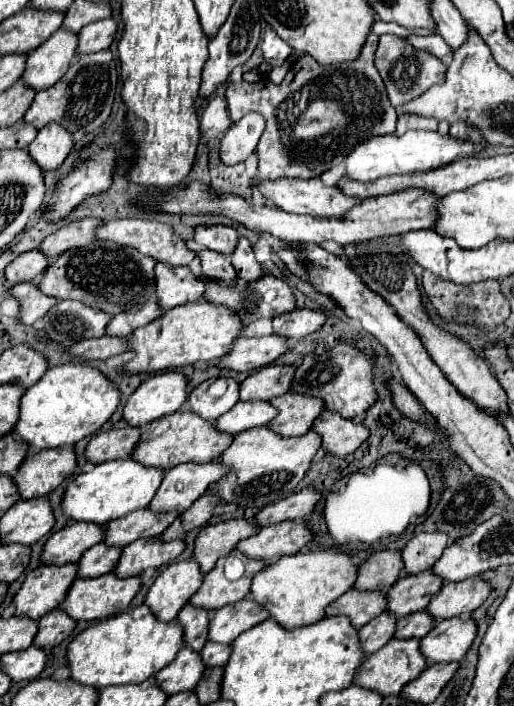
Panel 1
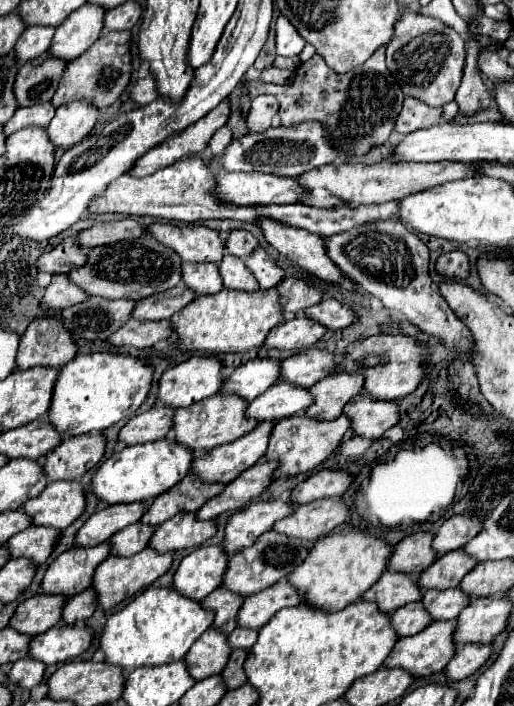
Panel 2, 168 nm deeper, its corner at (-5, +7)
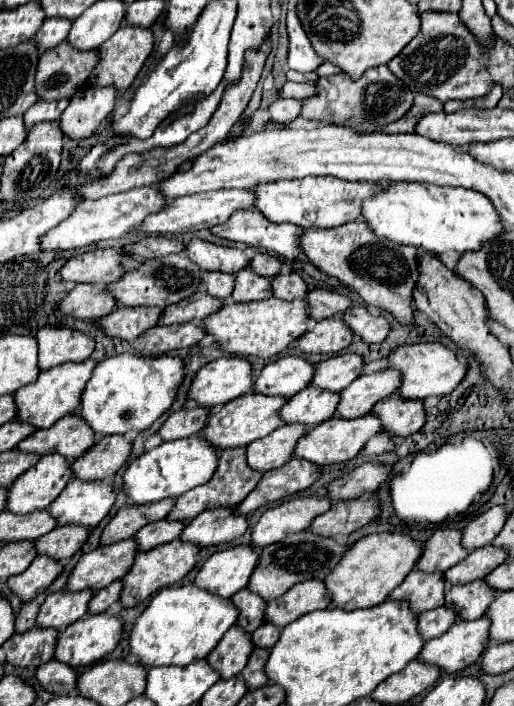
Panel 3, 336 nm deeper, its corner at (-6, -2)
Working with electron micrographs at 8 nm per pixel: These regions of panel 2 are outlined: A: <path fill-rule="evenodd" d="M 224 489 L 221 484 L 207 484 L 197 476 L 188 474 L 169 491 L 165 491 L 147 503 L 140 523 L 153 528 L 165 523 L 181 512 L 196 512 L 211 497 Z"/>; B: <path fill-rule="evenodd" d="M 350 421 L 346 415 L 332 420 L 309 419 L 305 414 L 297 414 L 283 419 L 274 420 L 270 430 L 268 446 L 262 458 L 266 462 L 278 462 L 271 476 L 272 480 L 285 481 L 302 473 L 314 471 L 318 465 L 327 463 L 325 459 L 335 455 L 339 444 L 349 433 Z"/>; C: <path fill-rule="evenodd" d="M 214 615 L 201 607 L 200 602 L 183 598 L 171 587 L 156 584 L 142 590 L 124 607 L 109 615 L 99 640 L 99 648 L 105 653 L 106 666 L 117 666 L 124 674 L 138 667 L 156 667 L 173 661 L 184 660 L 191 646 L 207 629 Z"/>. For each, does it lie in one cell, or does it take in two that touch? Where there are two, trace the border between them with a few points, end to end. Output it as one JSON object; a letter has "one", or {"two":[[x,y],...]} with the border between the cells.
{"A":"one","B":"one","C":"one"}

